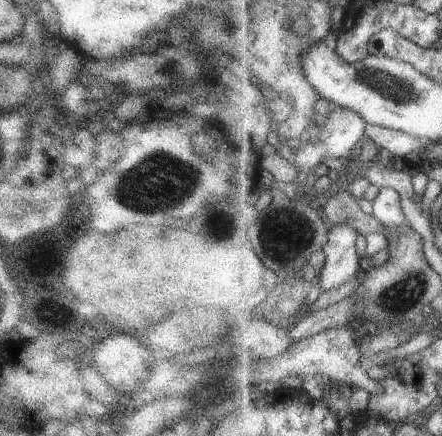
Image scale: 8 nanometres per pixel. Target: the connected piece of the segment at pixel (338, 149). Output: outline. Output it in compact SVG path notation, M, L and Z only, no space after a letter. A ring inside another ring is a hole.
M333 103L333 114L323 125L318 140L323 152L329 152L332 158L347 158L360 145L369 123L359 112Z

